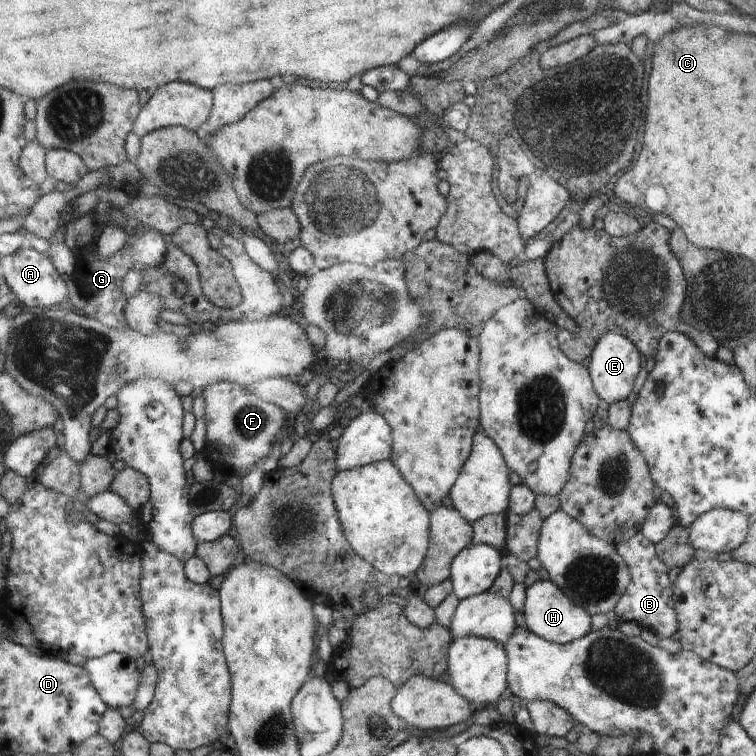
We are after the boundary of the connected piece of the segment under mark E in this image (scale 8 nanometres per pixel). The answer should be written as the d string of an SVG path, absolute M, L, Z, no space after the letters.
M605 331L605 334L597 340L593 354L589 356L588 367L590 367L590 376L594 381L594 388L602 400L615 403L626 401L626 398L630 396L630 392L634 388L634 380L636 380L640 368L643 367L640 366L640 352L636 350L636 347L629 338L614 331Z

